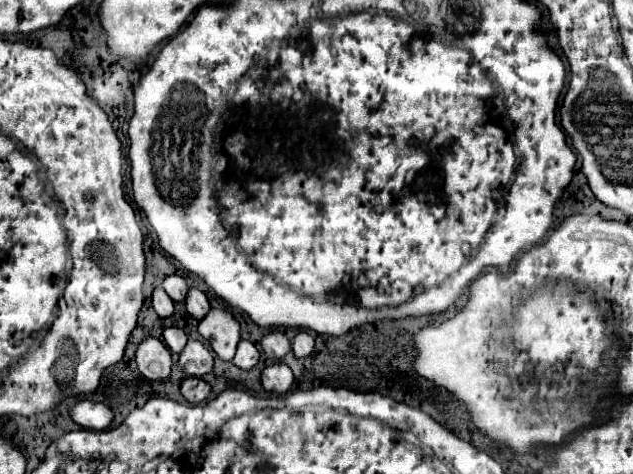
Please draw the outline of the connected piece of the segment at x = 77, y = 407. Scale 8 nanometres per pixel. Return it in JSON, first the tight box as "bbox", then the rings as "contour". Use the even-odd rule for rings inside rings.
{"bbox":[69,399,113,431],"contour":[[[89,399],[75,401],[69,407],[69,415],[77,425],[81,425],[83,429],[91,429],[91,431],[107,429],[113,421],[113,411],[107,405],[93,403]]]}

